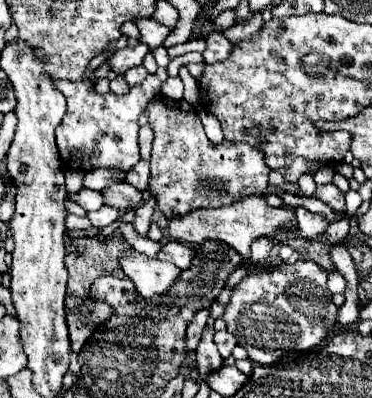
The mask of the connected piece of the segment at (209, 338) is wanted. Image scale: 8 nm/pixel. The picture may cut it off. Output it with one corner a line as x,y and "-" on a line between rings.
206,327
204,333
202,333
202,339
200,339
200,345
196,349
196,363
198,363
198,373
200,373
200,379
206,379
206,375
218,367
222,367
222,357
216,349
216,343
214,343
214,329

